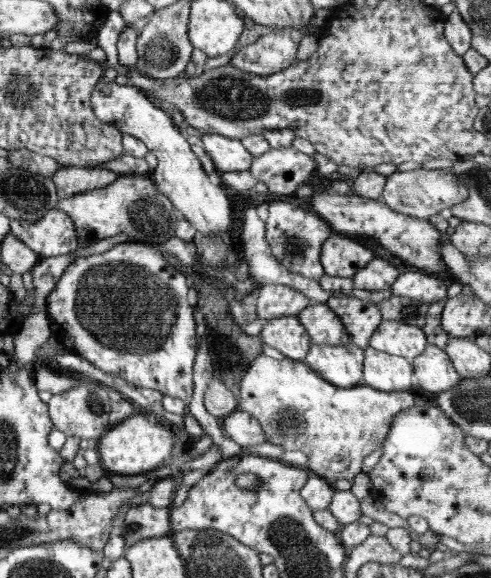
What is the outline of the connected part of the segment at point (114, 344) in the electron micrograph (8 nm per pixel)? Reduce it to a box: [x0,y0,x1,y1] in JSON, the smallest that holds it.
[47,242,197,405]

